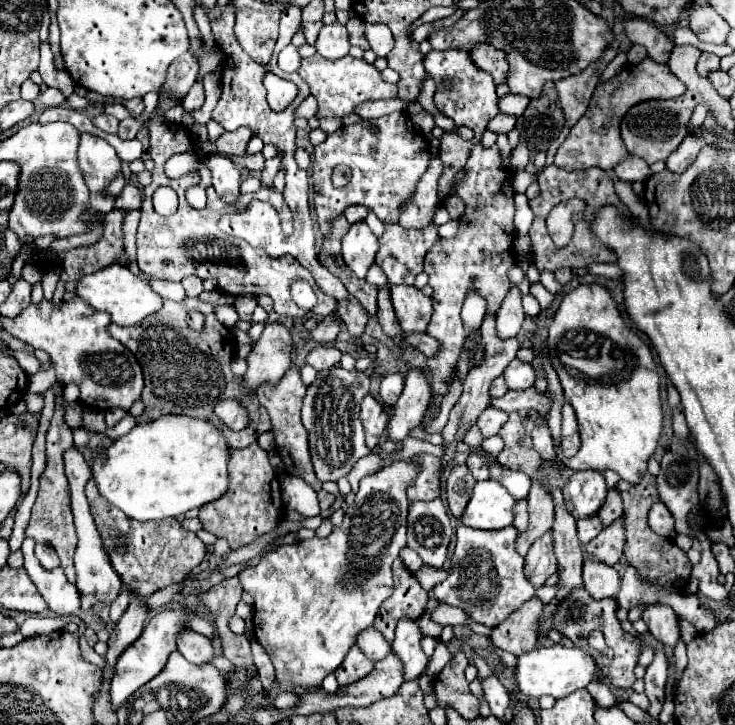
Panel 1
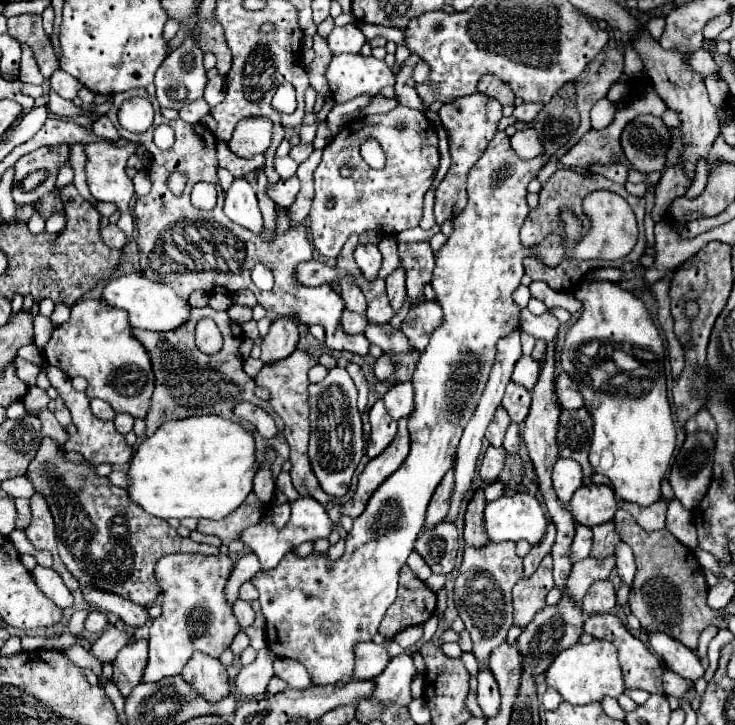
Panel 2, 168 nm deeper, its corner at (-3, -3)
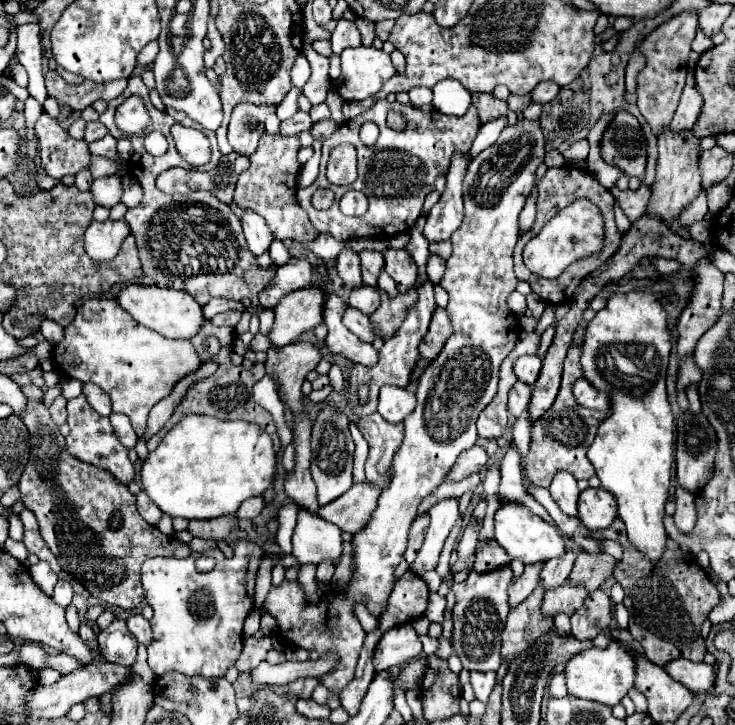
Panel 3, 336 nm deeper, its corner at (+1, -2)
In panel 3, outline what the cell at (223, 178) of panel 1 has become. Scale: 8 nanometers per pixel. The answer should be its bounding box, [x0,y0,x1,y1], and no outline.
[242,212,274,256]

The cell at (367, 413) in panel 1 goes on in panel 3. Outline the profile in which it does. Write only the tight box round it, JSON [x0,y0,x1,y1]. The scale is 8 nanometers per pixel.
[358,412,404,488]

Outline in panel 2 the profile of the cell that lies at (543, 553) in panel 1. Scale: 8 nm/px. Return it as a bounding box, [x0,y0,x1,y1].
[512,555,554,627]

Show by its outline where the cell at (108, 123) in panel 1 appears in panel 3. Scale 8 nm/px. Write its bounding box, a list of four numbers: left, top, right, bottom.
[84,122,108,142]

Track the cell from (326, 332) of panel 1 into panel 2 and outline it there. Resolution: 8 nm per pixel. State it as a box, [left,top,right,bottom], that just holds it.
[340,309,368,335]

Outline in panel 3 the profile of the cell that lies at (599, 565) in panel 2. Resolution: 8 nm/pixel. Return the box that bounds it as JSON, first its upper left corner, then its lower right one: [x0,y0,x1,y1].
[542,582,586,618]

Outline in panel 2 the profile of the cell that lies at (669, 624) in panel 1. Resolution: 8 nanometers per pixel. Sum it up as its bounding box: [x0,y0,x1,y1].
[650,631,704,681]

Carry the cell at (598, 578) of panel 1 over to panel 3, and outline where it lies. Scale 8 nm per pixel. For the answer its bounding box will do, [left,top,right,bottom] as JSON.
[570,590,612,640]

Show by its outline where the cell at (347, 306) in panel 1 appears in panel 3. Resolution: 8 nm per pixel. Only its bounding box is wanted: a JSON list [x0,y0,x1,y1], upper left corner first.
[336,246,362,288]

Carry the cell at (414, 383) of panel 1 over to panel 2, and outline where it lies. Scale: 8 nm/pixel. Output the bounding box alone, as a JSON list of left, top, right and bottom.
[344,415,410,519]

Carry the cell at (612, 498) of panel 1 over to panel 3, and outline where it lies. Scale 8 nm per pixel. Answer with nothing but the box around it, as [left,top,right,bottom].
[568,552,614,592]

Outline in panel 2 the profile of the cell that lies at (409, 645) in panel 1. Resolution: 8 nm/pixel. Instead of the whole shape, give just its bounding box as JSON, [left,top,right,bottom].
[372,655,416,705]

